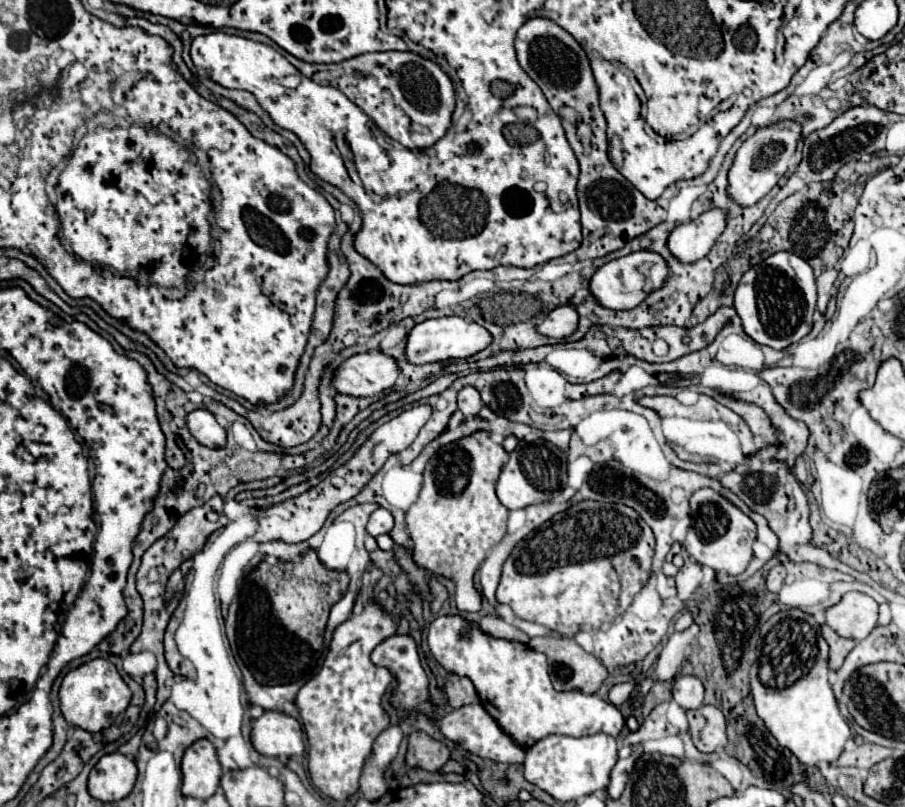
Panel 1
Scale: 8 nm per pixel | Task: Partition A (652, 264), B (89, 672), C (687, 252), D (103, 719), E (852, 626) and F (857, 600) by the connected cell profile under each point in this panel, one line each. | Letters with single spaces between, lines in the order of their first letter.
A
B D
C
E F

